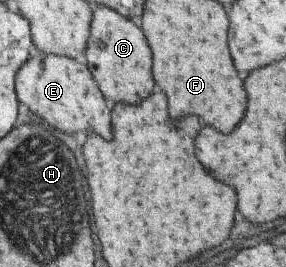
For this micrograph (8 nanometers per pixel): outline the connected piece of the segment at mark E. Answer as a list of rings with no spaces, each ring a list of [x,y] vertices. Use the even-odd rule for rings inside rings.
[[[38,52],[20,68],[16,76],[16,94],[18,100],[26,104],[32,114],[40,116],[46,124],[64,134],[86,130],[96,132],[104,140],[112,140],[110,108],[106,106],[98,84],[84,64],[78,64],[68,57],[46,56],[43,52]]]

